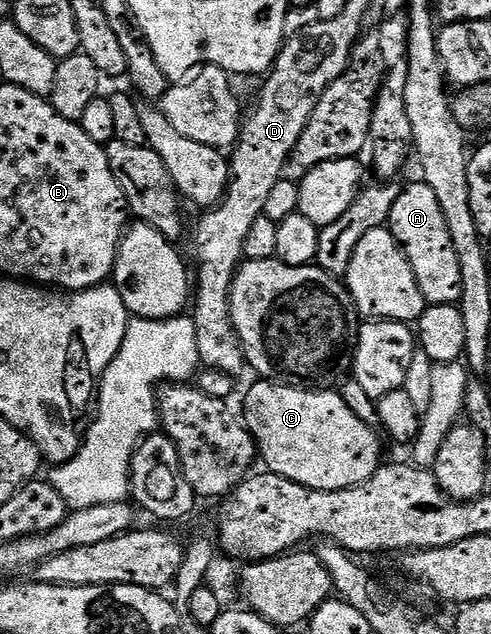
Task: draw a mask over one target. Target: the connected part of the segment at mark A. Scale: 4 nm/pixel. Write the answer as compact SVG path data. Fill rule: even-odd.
M422 183L404 188L391 208L389 228L409 259L409 267L413 267L424 302L427 305L458 305L461 267L457 263L457 251L453 251L453 239L449 239L449 227L445 227L445 215L441 215L441 206L431 188Z

